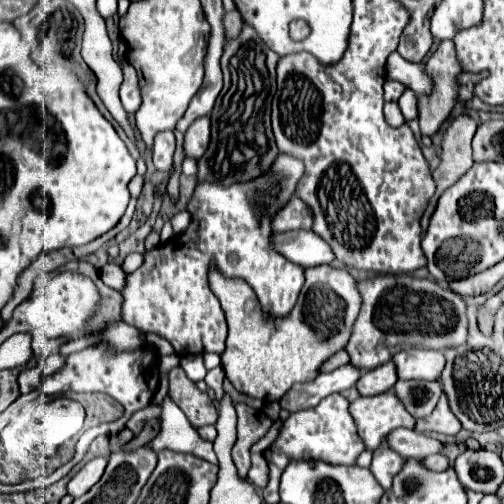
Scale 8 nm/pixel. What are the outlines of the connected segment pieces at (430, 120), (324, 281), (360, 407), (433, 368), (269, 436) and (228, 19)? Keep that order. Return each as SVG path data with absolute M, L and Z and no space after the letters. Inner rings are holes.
M452 40L440 42L436 52L424 64L424 70L432 80L432 92L416 94L418 120L420 132L424 136L432 136L452 112L452 106L456 102L454 98L458 94L456 76L462 72L462 68L456 58L454 42Z
M332 266L306 268L304 274L304 290L300 292L290 316L268 320L260 312L254 290L244 280L224 278L216 268L212 268L210 288L218 296L228 322L222 368L232 386L250 398L276 402L292 388L292 384L314 380L322 362L342 350L350 338L352 324L360 310L356 280L346 270Z
M392 390L378 396L360 396L350 404L358 436L368 450L376 450L386 434L396 428L414 428L416 420L404 410Z
M408 348L392 358L400 380L438 380L444 370L444 354L440 350Z
M277 419L267 434L258 440L253 446L251 447L251 453L263 453L270 444L276 439L278 436L279 429L282 426L282 420Z
M236 10L226 12L226 14L224 14L224 26L226 26L226 36L228 36L228 38L236 38L238 32L240 32L240 28L242 28L242 18L240 18L240 14L238 14Z

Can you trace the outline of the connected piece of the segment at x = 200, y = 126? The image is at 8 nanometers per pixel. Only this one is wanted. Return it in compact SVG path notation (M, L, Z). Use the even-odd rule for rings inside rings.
M198 118L184 134L184 156L198 160L210 142L210 118Z

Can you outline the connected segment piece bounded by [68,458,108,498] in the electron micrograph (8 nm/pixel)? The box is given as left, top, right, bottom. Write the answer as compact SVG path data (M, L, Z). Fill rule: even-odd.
M94 458L90 462L86 462L80 472L68 482L68 494L72 494L74 498L86 494L104 474L104 468L106 468L106 458Z

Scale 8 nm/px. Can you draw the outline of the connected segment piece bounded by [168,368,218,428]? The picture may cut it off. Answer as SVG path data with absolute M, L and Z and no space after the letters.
M172 368L168 372L168 396L178 404L194 428L214 424L218 418L210 396L200 392L196 384L188 380L182 368Z

